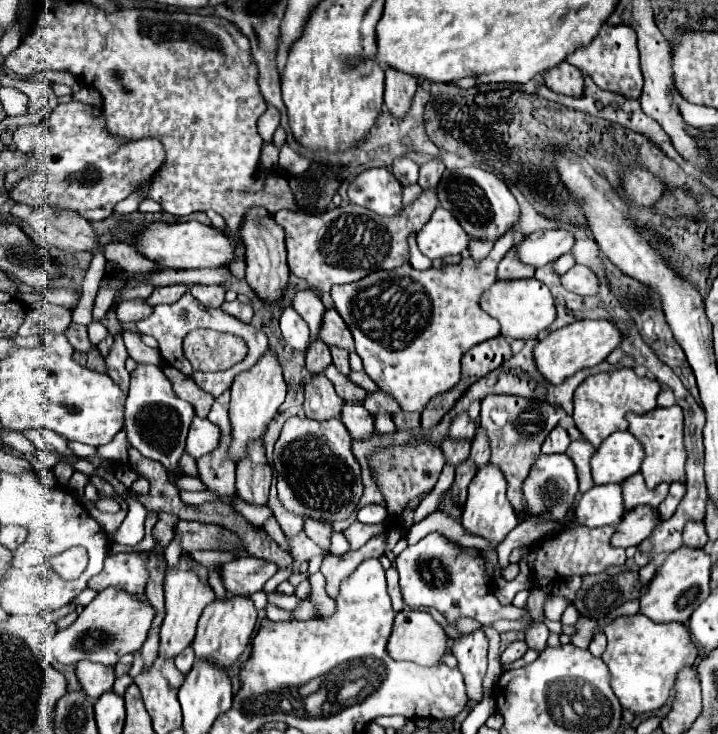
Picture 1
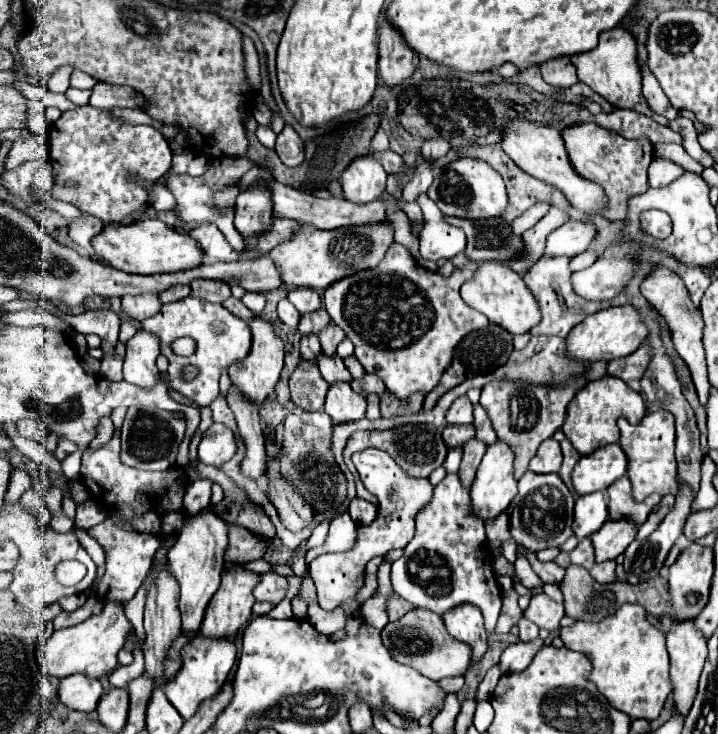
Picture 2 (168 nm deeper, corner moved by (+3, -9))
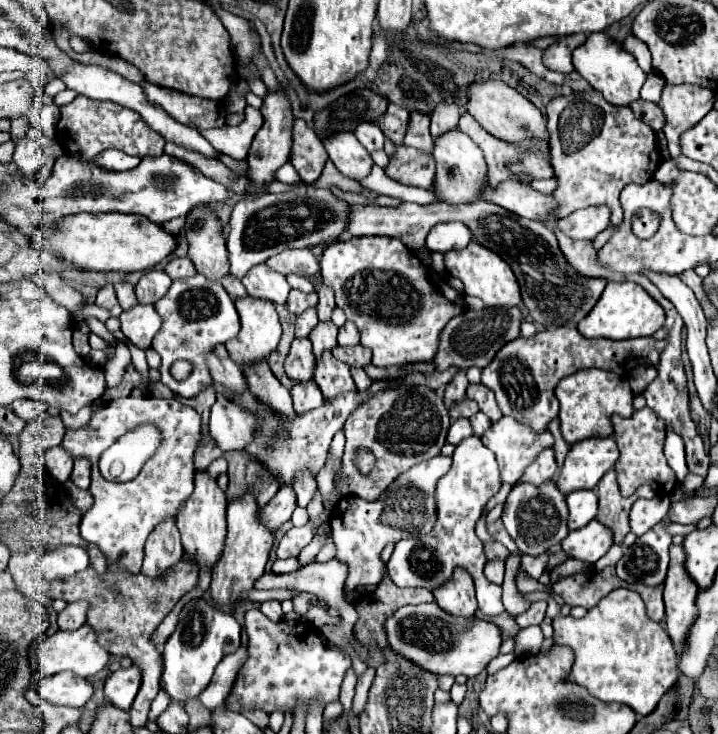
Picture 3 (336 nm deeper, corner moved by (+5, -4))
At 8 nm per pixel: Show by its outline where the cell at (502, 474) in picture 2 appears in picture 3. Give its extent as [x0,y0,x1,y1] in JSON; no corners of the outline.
[481,417,553,485]

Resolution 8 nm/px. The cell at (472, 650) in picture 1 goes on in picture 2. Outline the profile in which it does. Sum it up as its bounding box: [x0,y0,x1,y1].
[443,604,487,662]

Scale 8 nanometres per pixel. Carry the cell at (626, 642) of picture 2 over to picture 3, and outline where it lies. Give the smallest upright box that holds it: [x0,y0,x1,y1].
[525,589,681,715]

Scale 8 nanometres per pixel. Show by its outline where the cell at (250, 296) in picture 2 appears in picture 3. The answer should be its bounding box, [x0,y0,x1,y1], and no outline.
[243,265,289,305]

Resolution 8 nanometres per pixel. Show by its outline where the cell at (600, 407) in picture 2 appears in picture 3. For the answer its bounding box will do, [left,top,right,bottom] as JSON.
[555,369,635,445]

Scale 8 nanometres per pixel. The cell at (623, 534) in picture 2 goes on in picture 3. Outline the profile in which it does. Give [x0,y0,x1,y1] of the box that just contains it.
[561,519,613,563]

